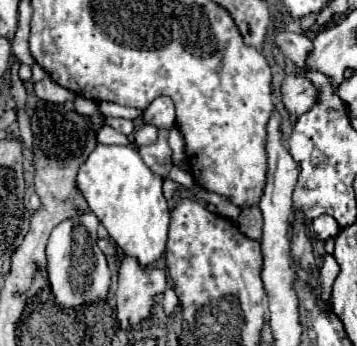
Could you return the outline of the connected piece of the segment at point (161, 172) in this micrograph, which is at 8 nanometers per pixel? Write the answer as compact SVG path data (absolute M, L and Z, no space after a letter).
M159 129L159 139L153 145L139 147L145 165L161 179L169 179L169 171L173 167L173 157L171 157L171 147L167 143L167 137L169 137L169 129Z

